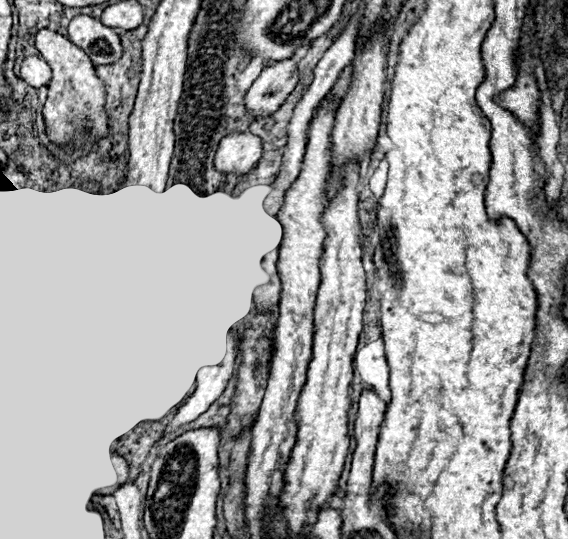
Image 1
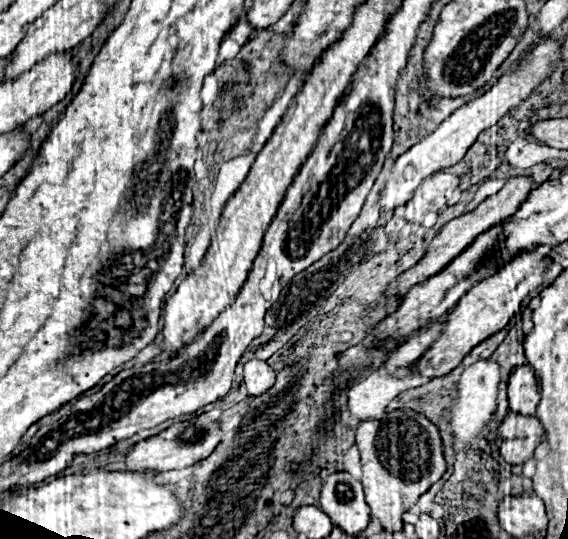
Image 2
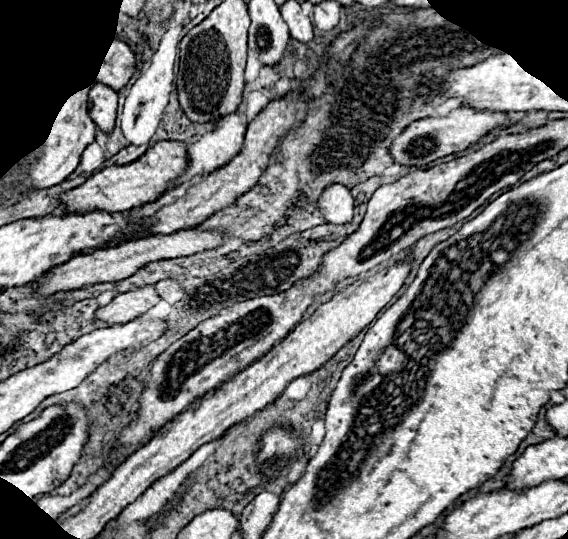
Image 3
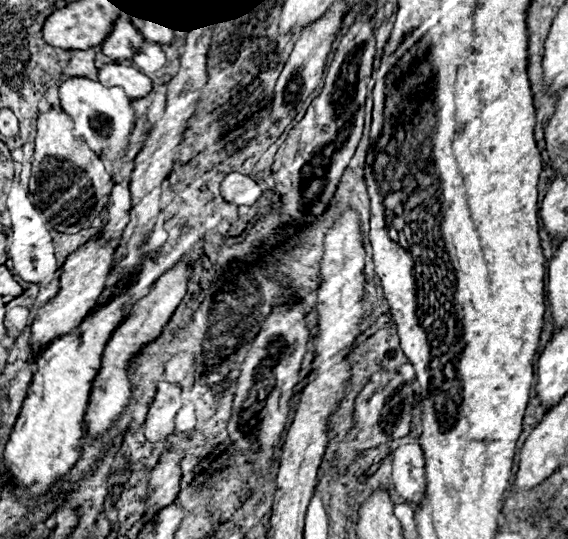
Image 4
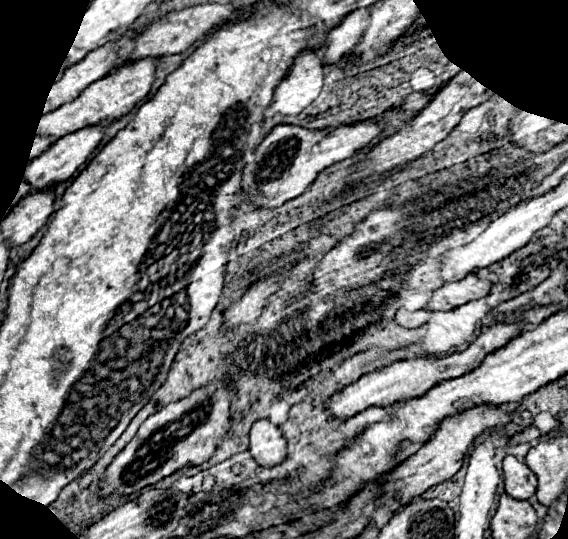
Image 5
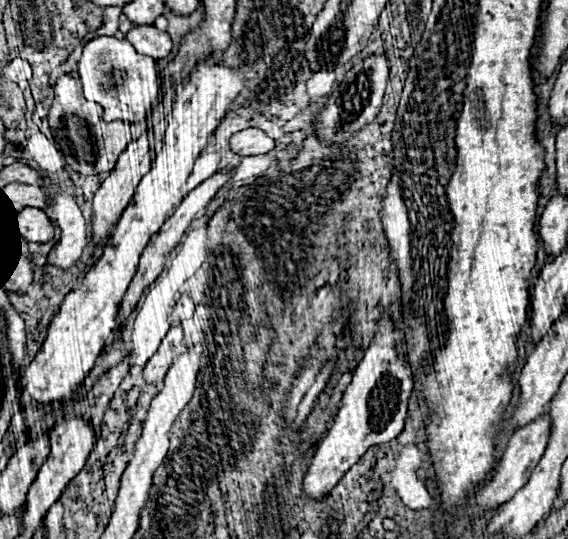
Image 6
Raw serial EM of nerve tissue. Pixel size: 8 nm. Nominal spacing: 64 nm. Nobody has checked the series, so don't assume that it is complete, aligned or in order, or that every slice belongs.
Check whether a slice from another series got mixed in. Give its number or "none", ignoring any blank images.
none

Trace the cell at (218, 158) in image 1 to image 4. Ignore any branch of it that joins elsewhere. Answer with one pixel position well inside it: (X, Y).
(238, 189)

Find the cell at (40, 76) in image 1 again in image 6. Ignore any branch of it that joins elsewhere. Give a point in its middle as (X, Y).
(19, 70)

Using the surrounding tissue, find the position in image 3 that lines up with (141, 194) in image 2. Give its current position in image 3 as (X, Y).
(390, 397)

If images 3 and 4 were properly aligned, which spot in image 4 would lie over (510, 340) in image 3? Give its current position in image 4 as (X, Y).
(478, 164)

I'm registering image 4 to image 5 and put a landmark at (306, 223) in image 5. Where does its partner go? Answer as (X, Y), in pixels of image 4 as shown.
(335, 373)

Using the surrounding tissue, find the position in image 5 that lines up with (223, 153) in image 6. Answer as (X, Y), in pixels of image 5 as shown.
(295, 449)

